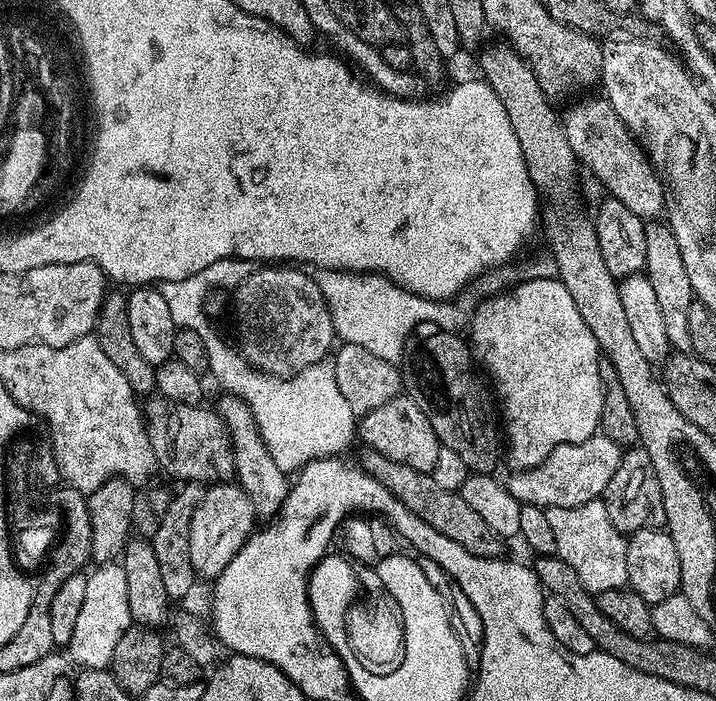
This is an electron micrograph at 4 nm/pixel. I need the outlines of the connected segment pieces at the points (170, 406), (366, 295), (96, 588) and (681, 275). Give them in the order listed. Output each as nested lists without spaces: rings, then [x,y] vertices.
[[[161,396],[150,399],[142,408],[149,451],[170,475],[180,482],[206,486],[221,483],[233,475],[232,456],[224,443],[223,424],[218,412],[200,404],[174,403]]]
[[[325,269],[323,274],[317,275],[315,279],[329,306],[335,335],[343,343],[362,346],[383,361],[399,363],[406,338],[411,333],[408,328],[415,329],[416,320],[440,316],[440,306],[434,306],[434,300],[424,299],[422,304],[404,298],[398,302],[401,288],[376,274],[347,276],[345,272]]]
[[[104,562],[87,573],[86,595],[82,601],[82,611],[74,626],[74,635],[70,638],[66,649],[73,665],[81,669],[107,669],[114,658],[114,650],[118,646],[122,634],[133,627],[130,614],[130,597],[126,590],[126,570],[119,562]]]
[[[668,226],[646,227],[646,275],[650,286],[654,286],[654,295],[662,310],[662,319],[669,349],[676,354],[691,353],[690,342],[690,306],[694,293],[690,286],[690,278],[686,278],[686,262],[682,262],[682,250],[678,250],[678,238],[674,238]]]

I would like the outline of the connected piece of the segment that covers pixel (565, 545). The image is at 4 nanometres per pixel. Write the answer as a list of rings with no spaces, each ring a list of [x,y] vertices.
[[[603,499],[591,500],[582,506],[569,508],[546,508],[546,519],[554,533],[555,555],[571,567],[578,574],[586,590],[599,594],[627,585],[626,550],[628,542],[625,533],[620,532],[610,522]]]

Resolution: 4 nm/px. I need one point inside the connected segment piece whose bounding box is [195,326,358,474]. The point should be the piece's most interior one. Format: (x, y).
(299, 422)

